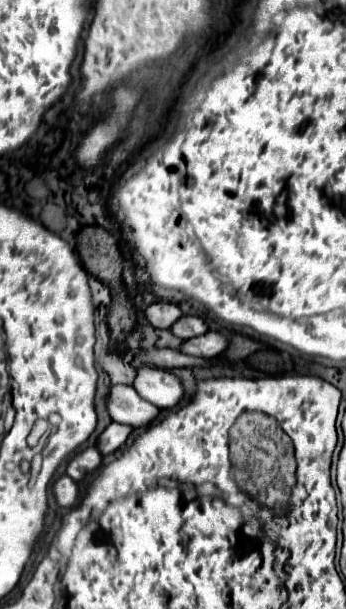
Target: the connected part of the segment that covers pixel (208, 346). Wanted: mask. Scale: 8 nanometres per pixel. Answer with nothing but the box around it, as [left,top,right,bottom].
[179,331,227,359]

